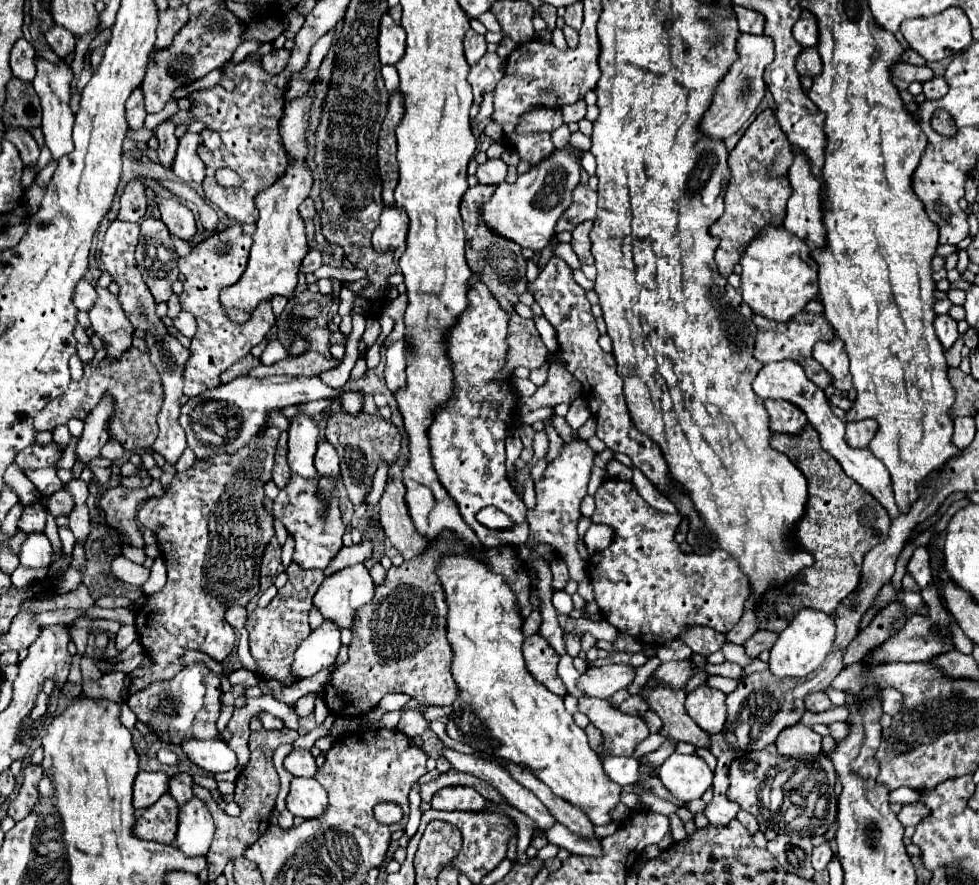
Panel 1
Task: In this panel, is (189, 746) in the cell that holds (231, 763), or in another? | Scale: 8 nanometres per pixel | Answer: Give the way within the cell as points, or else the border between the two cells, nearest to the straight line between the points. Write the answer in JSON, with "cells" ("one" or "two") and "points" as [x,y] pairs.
{"cells":"one","points":[[210,753]]}

